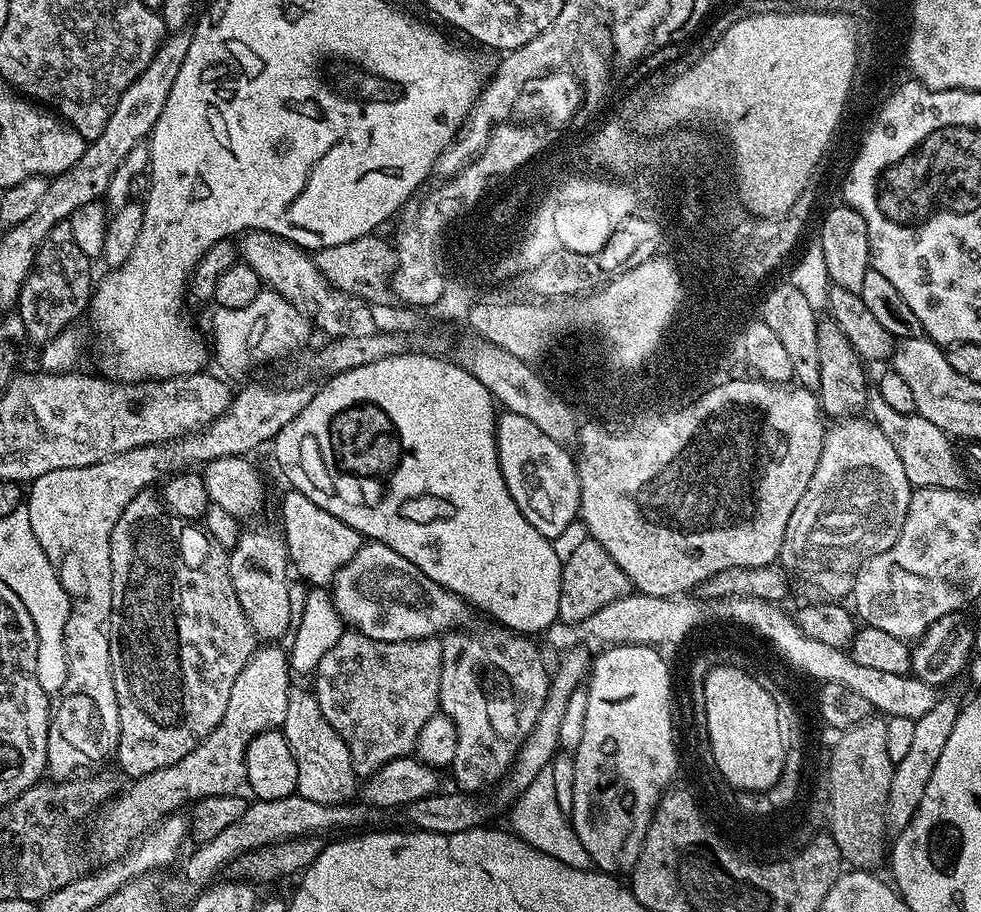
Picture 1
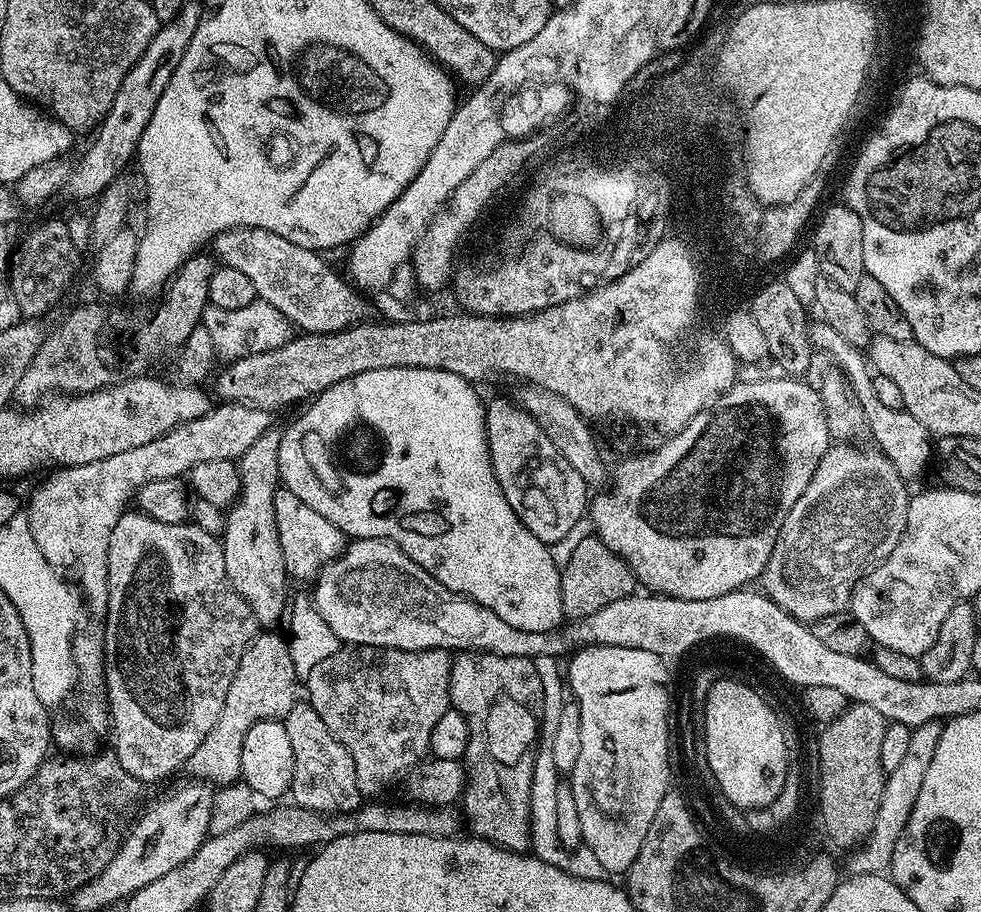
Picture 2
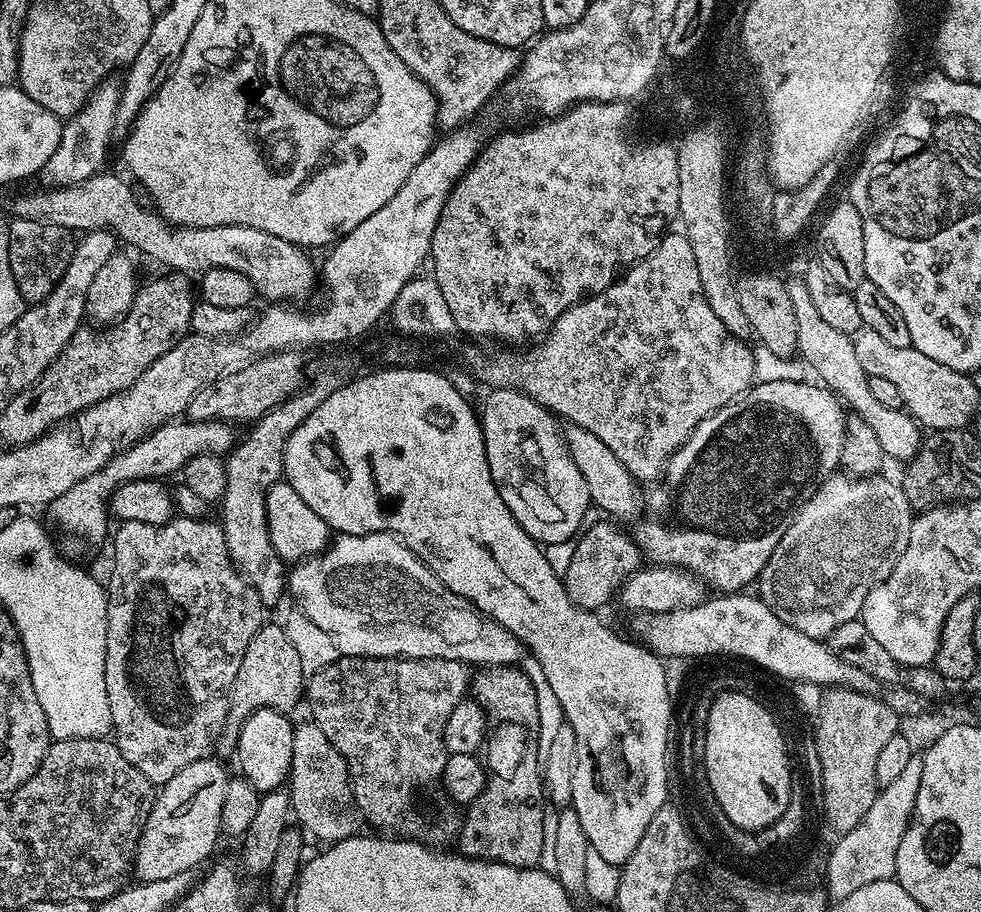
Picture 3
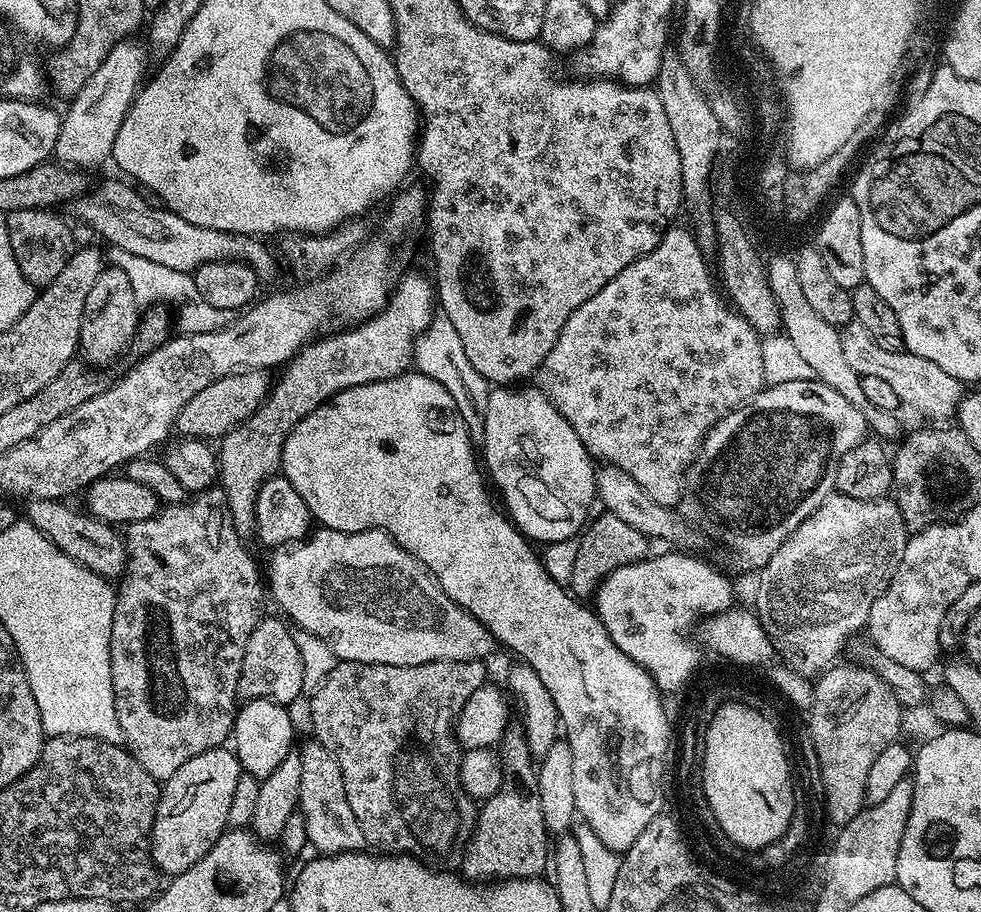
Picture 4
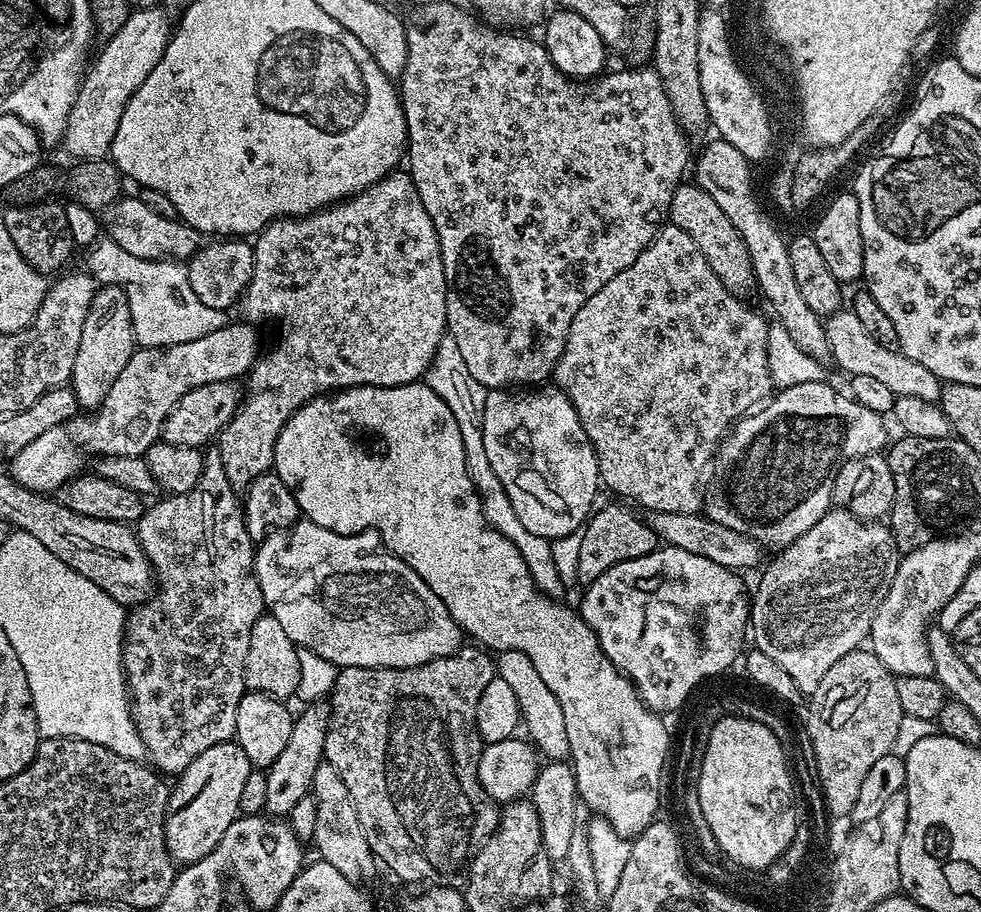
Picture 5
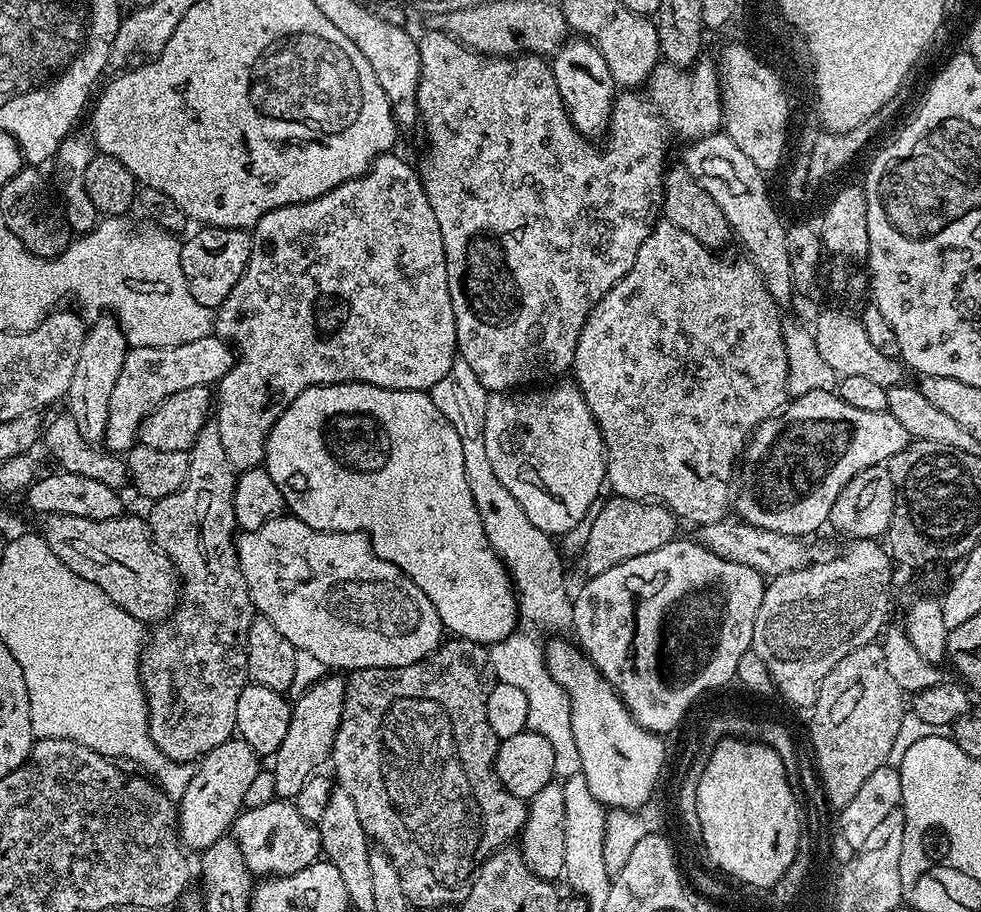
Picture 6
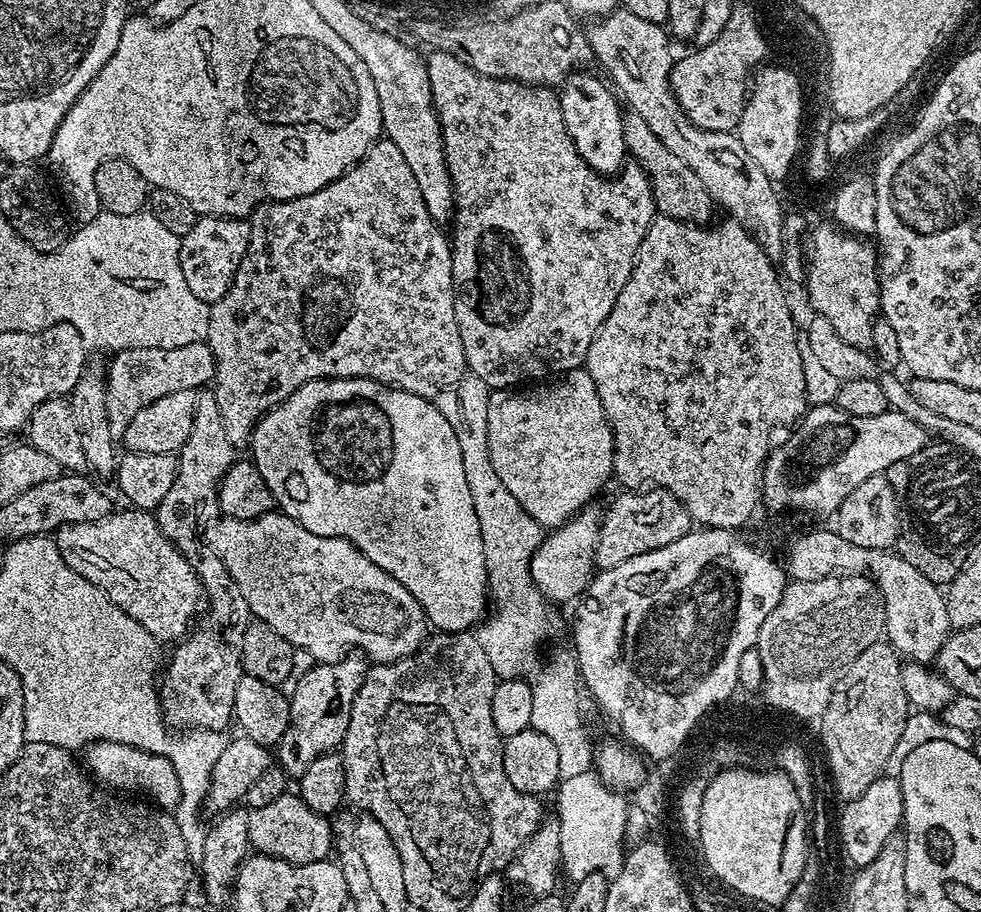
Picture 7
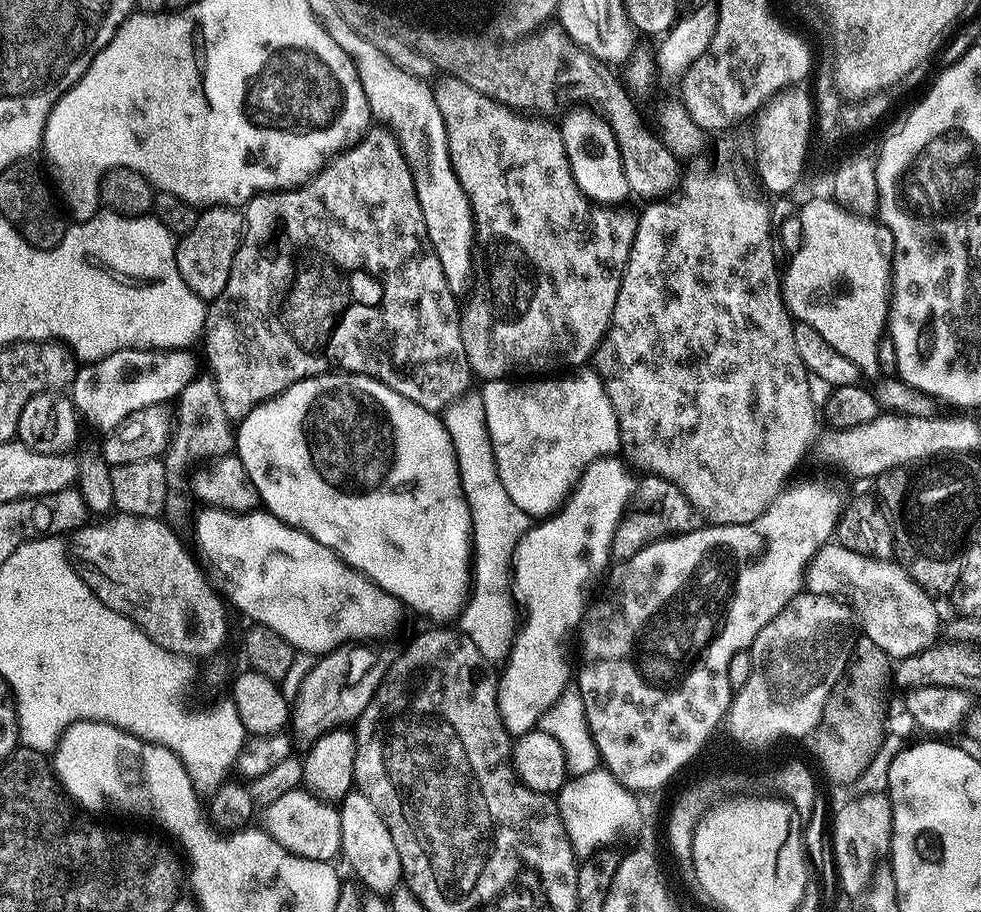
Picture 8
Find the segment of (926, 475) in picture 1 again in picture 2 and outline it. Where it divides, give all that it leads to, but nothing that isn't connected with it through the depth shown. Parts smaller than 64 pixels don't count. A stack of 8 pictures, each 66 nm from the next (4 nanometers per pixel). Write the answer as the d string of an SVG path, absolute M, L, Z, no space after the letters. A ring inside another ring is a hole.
M823 322L813 323L809 327L808 337L812 339L813 349L820 351L821 348L826 355L832 356L833 362L836 363L833 365L843 372L844 377L850 382L858 402L862 402L866 422L870 426L871 443L884 456L890 458L894 470L898 470L898 474L905 482L913 482L912 480L918 479L927 470L932 456L934 460L932 433L926 426L922 426L922 422L918 422L918 418L914 418L904 408L882 406L882 401L878 398L878 390L874 390L874 376L870 371L870 364L865 353L861 349L855 348L850 342L846 342L846 338L842 338L842 334L838 334L838 330L834 330L834 326Z

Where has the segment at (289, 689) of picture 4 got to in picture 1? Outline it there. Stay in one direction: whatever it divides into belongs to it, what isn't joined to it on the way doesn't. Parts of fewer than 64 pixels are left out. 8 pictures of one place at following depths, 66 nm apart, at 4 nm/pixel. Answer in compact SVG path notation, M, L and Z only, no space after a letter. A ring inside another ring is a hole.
M272 642L257 647L230 689L230 702L226 702L226 714L222 714L222 722L218 722L218 726L214 726L214 730L210 730L210 734L206 734L206 738L198 742L198 746L194 746L194 750L190 750L186 758L133 779L129 783L132 785L121 796L120 793L113 795L112 799L95 813L96 825L92 828L92 848L100 862L111 862L125 856L136 845L136 841L141 840L147 832L151 832L164 817L179 813L183 804L188 806L202 798L239 793L248 779L246 750L250 742L258 734L279 729L284 723L290 687L288 676L290 677L289 653L284 648L282 650Z

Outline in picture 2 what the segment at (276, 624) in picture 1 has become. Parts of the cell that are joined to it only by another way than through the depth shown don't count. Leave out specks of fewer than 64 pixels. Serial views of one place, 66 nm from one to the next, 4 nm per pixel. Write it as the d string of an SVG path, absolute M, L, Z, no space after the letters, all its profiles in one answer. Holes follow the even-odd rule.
M273 426L242 454L238 461L240 470L240 494L236 497L236 503L227 509L224 517L224 531L222 543L224 546L224 561L226 562L226 574L229 582L242 594L242 598L254 610L254 618L257 625L276 626L276 623L283 621L286 616L286 609L290 604L290 577L286 566L282 562L282 546L278 542L278 530L274 518L274 494L276 489L281 487L280 467L278 466L278 450L280 449L280 437L282 435L279 427Z

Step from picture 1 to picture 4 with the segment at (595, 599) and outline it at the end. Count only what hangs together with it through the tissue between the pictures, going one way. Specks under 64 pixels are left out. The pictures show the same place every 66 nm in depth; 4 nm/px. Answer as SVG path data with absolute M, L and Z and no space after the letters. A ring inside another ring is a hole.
M605 512L597 520L591 521L579 533L578 555L574 562L574 571L570 574L570 582L567 587L573 596L577 598L595 597L602 581L614 570L618 570L627 564L637 564L638 561L645 559L649 555L650 541L634 526L627 522L622 522L612 512ZM588 596L588 597L584 597Z

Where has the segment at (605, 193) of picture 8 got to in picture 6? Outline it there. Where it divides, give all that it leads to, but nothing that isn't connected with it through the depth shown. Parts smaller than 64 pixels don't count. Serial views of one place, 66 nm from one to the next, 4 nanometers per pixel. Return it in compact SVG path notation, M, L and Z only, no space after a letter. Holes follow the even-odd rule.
M568 38L556 49L550 63L558 94L562 94L564 109L573 126L586 137L603 137L607 133L608 122L612 119L612 101L618 95L618 85L606 66L606 58L602 58L591 40Z

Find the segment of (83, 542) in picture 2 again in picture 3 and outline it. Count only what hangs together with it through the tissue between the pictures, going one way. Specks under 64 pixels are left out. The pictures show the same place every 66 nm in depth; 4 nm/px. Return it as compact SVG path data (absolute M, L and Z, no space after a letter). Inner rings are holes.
M176 418L159 428L152 429L142 440L136 441L130 448L123 449L106 462L104 468L100 468L82 478L80 482L74 482L70 490L64 494L58 494L47 505L48 516L64 532L73 532L80 540L89 540L92 544L100 544L109 539L108 520L110 521L110 500L112 491L120 484L131 480L151 480L153 478L168 478L171 472L179 473L190 458L198 454L211 452L214 456L223 457L231 452L238 439L233 425L227 420L190 420Z

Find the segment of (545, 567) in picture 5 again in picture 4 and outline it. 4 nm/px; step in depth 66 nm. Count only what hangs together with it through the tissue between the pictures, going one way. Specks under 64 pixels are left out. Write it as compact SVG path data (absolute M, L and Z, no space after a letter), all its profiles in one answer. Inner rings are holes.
M433 315L428 329L416 340L413 359L415 371L421 372L426 378L434 378L434 382L438 382L438 386L442 386L446 390L446 394L450 394L450 398L454 398L454 406L458 406L458 414L462 414L462 422L466 422L466 430L472 441L483 441L484 411L490 385L487 380L482 378L482 374L478 374L478 370L474 370L474 366L470 366L470 358L466 358L466 349L462 347L462 338L458 338L458 330L454 330L454 322L450 322L448 316Z

